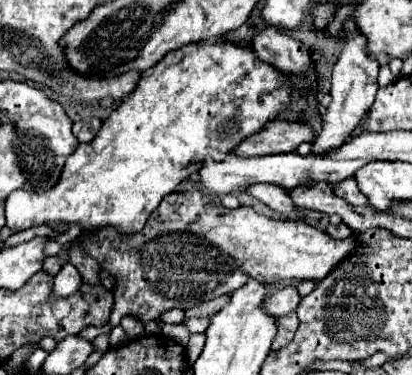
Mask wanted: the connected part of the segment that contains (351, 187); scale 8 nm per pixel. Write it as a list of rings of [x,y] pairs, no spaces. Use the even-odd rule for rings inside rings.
[[[354,177],[344,179],[342,183],[334,185],[334,193],[336,193],[338,197],[342,197],[344,201],[348,201],[350,205],[364,205],[364,207],[370,207],[370,203],[368,203],[366,195],[362,195],[362,193],[360,193],[358,183],[356,183],[356,179],[354,179]]]

